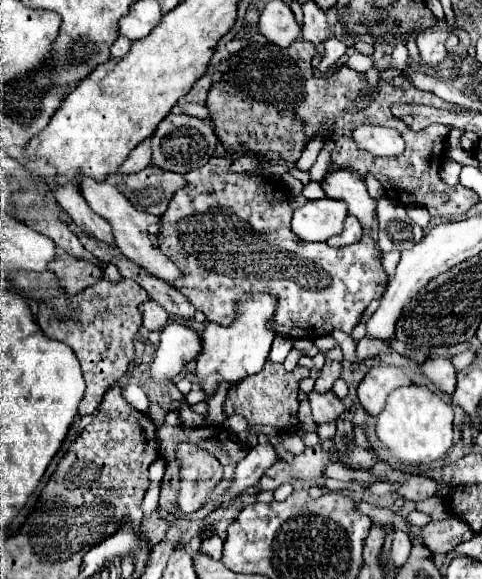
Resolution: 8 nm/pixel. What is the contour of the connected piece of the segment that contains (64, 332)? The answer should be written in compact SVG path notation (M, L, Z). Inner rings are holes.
M100 279L94 285L80 291L78 295L70 297L70 313L62 317L62 321L56 317L56 311L46 301L40 303L38 311L40 329L50 339L60 339L62 343L70 345L80 361L86 391L78 405L78 415L92 415L98 409L106 389L124 377L130 361L134 359L136 331L142 325L138 305L144 303L146 299L148 293L144 293L144 289L136 285L136 281L122 279L120 283L114 285L108 279Z

